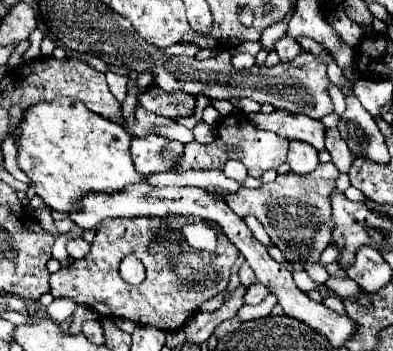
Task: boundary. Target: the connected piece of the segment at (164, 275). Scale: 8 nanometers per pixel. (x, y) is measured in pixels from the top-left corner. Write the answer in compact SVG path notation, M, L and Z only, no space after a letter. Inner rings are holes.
M202 217L104 219L96 229L90 253L50 275L50 293L88 305L102 317L124 317L136 325L174 331L184 327L202 303L228 287L236 257L238 249L222 229ZM126 255L136 255L146 267L144 283L130 285L120 277L118 265Z

